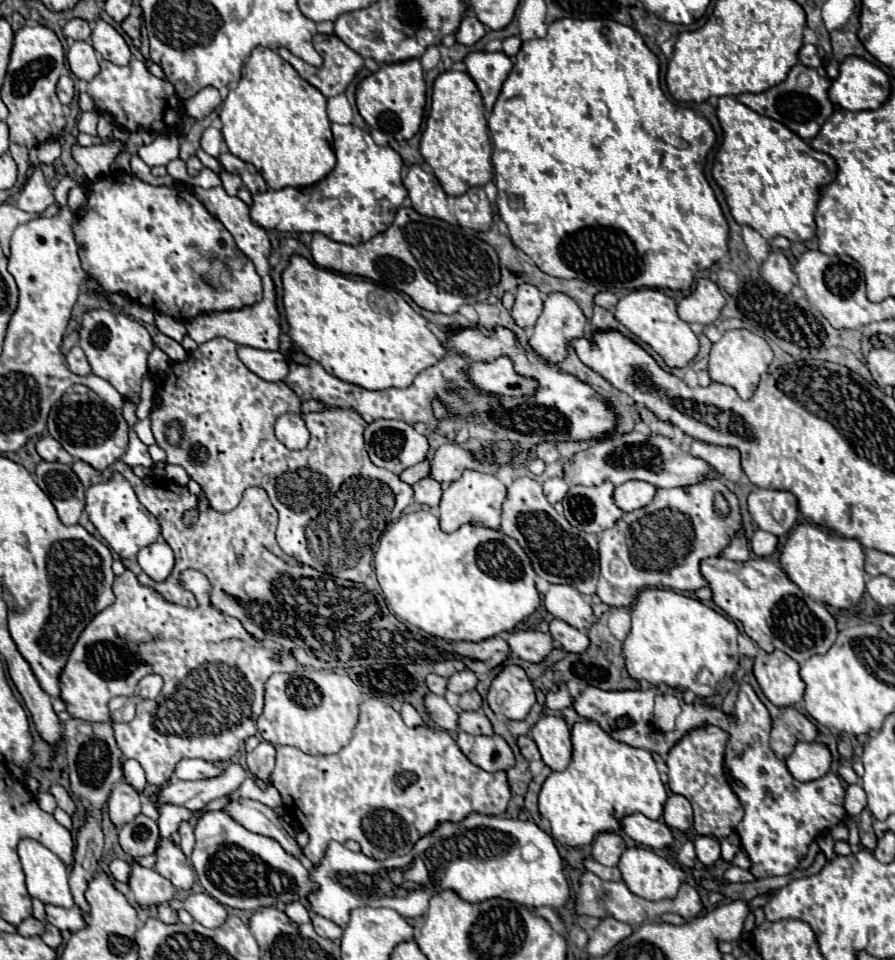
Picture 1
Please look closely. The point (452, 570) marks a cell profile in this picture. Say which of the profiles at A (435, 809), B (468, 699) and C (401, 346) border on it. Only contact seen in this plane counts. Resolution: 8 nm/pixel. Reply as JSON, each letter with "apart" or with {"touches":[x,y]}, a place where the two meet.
{"A":"apart","B":"apart","C":"apart"}

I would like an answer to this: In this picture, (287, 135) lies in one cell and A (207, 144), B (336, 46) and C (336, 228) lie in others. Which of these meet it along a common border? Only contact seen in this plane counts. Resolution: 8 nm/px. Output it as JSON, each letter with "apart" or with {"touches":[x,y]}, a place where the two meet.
{"A":{"touches":[221,133]},"B":{"touches":[301,76]},"C":{"touches":[320,180]}}

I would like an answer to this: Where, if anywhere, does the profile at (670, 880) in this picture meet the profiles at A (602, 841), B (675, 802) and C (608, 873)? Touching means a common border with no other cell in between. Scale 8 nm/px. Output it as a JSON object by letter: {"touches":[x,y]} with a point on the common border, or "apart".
{"A":{"touches":[620,855]},"B":"apart","C":{"touches":[620,872]}}

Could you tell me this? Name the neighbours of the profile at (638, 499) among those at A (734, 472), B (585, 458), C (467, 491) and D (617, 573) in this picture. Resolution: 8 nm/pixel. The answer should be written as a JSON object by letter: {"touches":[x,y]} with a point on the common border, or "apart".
{"A":"apart","B":{"touches":[637,479]},"C":"apart","D":{"touches":[644,505]}}

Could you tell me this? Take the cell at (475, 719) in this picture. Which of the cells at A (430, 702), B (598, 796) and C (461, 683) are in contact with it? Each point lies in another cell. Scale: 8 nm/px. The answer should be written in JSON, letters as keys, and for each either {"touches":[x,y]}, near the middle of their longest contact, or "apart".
{"A":{"touches":[457,719]},"B":"apart","C":"apart"}

